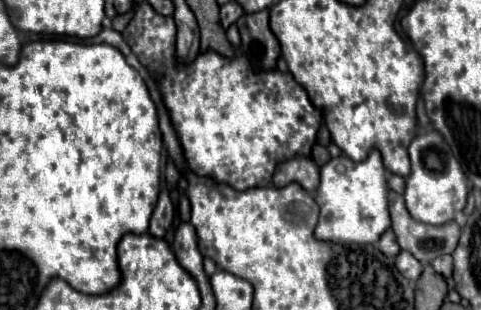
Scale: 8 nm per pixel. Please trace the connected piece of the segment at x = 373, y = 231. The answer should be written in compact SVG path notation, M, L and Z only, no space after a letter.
M377 149L369 151L365 161L353 161L339 155L321 167L321 183L315 191L315 201L319 205L319 223L315 227L315 237L321 241L339 243L375 243L389 227L389 203L387 203L387 179L381 153Z

